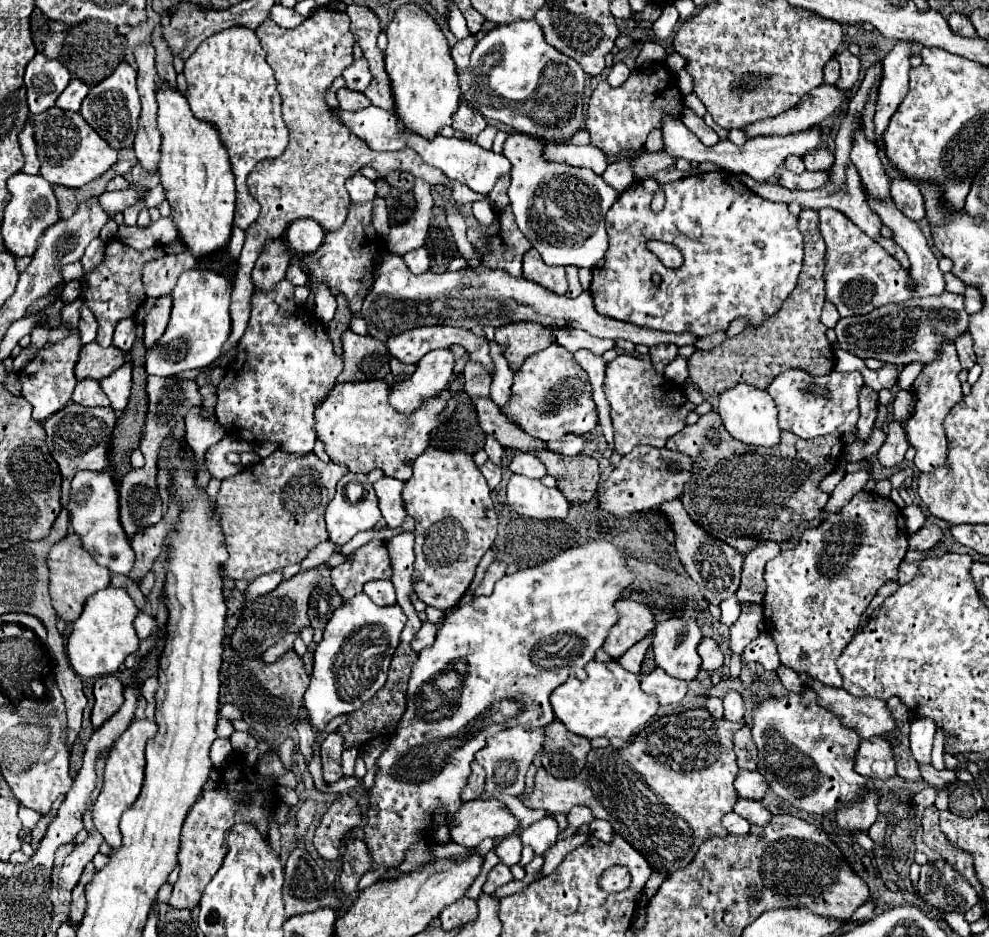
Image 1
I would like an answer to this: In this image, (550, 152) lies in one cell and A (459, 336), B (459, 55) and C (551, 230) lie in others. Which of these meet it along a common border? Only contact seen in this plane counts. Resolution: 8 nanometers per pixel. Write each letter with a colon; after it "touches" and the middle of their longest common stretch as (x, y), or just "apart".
A: apart
B: apart
C: touches (568, 164)

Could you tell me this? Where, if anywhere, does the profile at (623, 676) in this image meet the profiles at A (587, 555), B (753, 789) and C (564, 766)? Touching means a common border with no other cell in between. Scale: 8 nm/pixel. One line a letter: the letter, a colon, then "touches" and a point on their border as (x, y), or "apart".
A: touches (553, 690)
B: apart
C: touches (571, 731)

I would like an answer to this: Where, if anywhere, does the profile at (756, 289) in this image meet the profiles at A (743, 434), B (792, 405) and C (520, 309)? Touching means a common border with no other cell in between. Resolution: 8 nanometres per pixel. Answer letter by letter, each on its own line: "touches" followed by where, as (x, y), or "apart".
A: apart
B: apart
C: touches (637, 324)

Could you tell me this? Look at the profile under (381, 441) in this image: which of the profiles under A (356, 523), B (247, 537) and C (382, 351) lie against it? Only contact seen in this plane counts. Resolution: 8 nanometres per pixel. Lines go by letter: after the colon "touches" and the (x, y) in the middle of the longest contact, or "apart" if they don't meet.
A: touches (358, 471)
B: touches (340, 464)
C: touches (362, 380)

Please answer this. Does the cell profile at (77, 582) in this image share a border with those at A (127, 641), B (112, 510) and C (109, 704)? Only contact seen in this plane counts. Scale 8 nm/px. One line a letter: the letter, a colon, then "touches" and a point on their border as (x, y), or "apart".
A: touches (87, 599)
B: touches (90, 552)
C: apart

